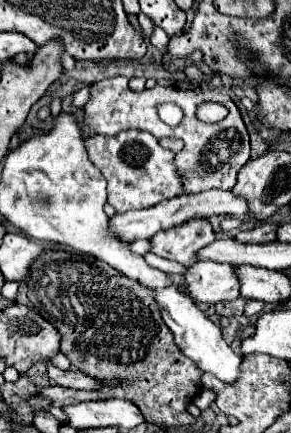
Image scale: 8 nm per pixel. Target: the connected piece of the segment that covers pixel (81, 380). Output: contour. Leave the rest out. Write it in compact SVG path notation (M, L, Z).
M48 363L48 377L50 377L50 381L52 381L54 385L60 385L60 387L86 389L86 391L102 387L100 381L90 379L88 375L84 375L84 373L80 373L80 371L62 371L62 369L58 369L58 367L52 365L52 363Z

